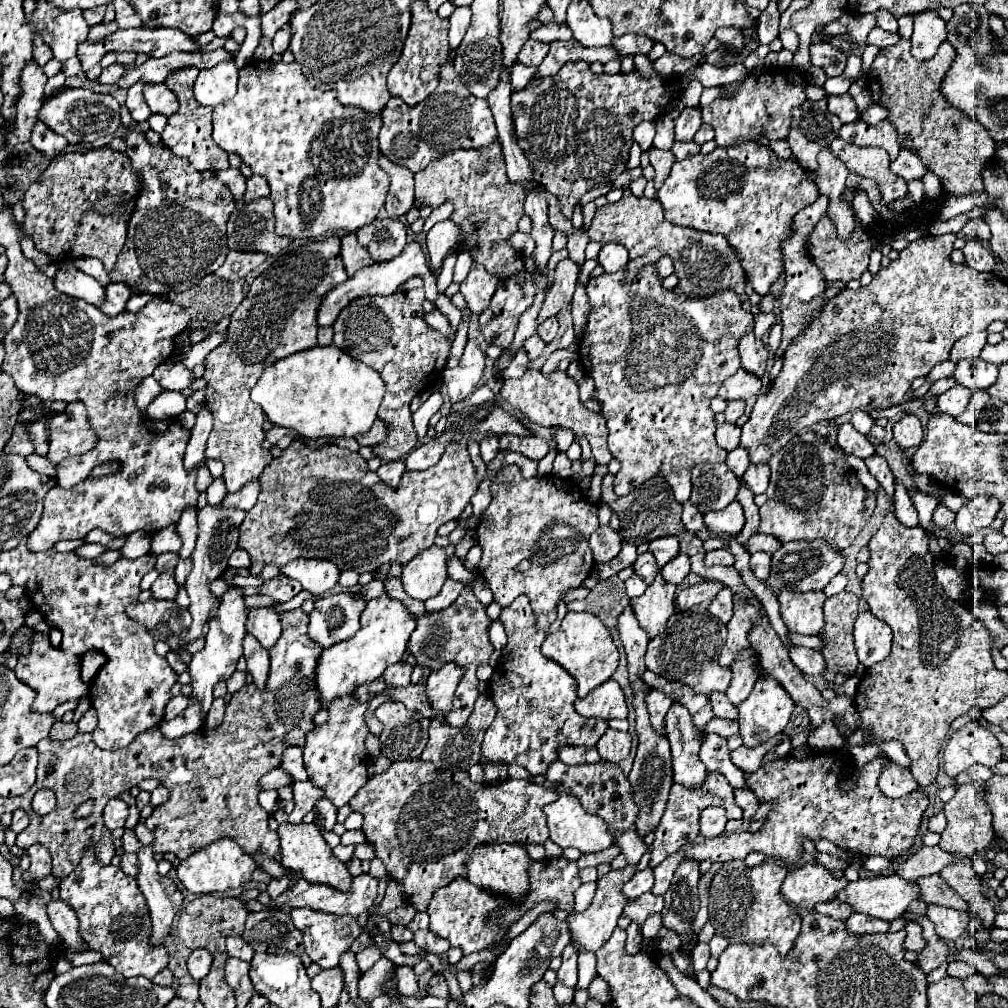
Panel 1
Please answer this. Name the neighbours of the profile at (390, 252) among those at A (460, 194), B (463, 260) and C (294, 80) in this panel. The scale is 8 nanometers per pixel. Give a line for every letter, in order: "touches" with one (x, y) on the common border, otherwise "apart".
A: apart
B: apart
C: touches (365, 224)

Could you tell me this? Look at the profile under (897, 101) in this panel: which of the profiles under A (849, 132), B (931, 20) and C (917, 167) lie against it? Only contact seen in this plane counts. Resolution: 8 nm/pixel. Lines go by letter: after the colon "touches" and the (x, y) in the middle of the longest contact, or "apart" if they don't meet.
A: touches (896, 132)
B: touches (919, 58)
C: touches (917, 155)

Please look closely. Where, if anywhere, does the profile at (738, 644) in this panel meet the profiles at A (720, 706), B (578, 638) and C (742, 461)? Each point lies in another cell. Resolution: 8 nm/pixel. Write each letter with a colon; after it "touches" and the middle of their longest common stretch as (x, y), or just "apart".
A: apart
B: apart
C: apart

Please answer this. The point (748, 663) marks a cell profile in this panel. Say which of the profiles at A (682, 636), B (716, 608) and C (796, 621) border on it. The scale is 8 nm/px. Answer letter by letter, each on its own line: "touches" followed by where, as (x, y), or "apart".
A: touches (730, 679)
B: apart
C: apart

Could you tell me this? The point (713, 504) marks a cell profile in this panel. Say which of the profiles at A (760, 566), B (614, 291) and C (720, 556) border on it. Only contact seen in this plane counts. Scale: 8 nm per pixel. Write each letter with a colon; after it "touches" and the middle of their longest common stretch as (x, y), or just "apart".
A: apart
B: touches (691, 473)
C: apart

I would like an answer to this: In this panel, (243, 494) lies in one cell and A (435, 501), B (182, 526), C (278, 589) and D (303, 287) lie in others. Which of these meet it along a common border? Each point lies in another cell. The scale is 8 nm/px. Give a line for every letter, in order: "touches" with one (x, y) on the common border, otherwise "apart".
A: touches (257, 496)
B: apart
C: apart
D: touches (242, 486)

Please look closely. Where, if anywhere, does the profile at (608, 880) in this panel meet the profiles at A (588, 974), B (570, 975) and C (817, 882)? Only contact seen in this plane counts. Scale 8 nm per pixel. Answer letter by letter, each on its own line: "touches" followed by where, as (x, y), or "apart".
A: touches (586, 952)
B: touches (574, 949)
C: apart

